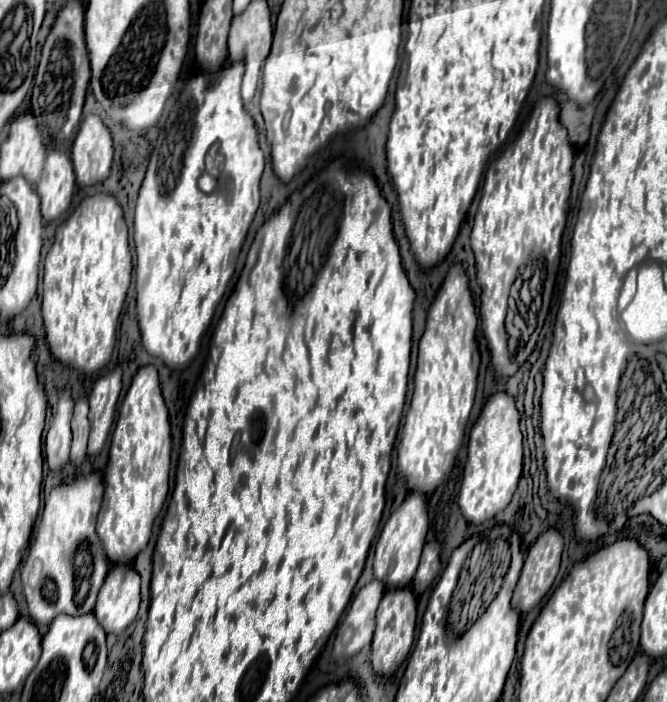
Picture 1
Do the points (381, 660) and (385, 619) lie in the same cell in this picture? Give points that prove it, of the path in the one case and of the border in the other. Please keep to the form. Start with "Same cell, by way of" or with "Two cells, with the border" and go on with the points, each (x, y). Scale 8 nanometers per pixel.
Same cell, by way of (379, 631)

